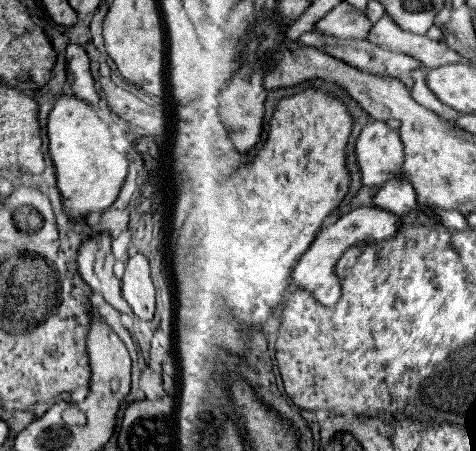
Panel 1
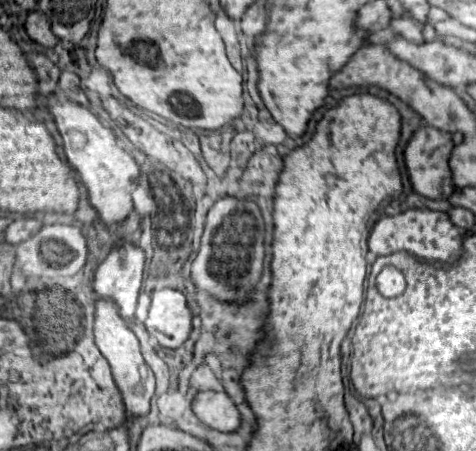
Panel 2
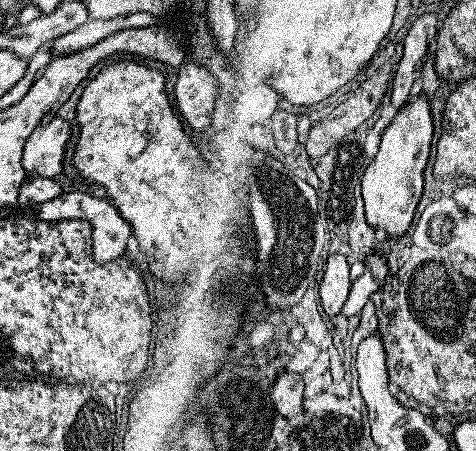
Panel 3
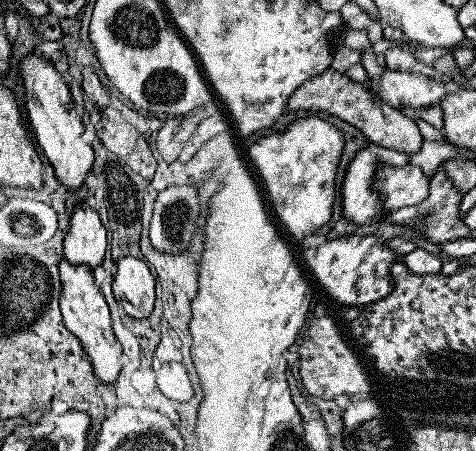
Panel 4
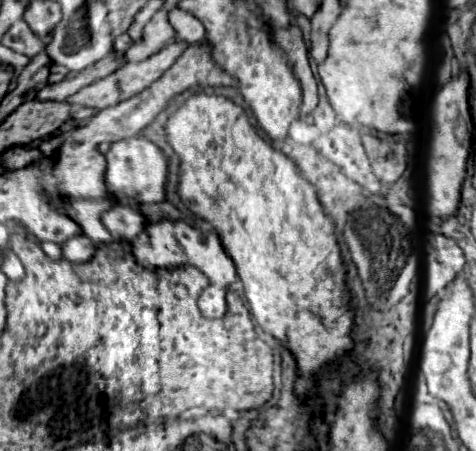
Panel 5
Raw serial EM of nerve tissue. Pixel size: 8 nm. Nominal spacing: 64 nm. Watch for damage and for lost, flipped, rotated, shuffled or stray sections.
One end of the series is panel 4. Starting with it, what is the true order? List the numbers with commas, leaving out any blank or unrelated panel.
4, 2, 5, 1, 3

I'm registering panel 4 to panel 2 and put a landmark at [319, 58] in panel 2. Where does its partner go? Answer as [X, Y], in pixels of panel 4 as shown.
[280, 75]

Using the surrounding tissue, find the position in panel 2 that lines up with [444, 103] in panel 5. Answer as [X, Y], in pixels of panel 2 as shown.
[86, 127]

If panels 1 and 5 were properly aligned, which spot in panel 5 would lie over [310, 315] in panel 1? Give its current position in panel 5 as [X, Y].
[228, 321]

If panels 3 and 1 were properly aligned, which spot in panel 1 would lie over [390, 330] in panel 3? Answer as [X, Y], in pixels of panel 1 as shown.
[83, 330]

